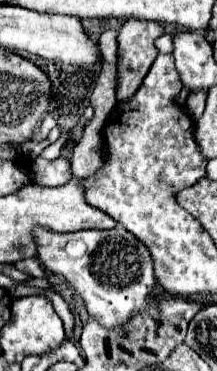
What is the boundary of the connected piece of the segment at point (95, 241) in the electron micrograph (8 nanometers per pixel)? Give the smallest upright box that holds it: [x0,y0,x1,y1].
[32,226,158,328]

